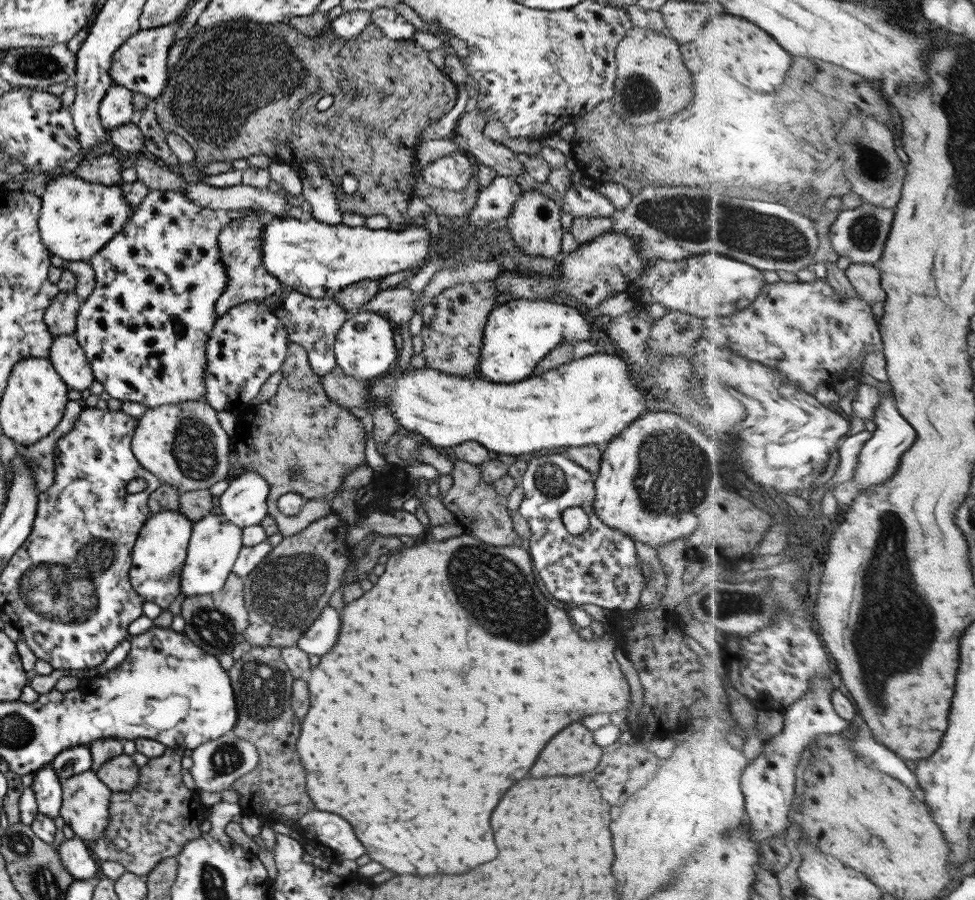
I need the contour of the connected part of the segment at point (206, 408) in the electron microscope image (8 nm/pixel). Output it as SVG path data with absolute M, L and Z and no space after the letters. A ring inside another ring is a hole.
M206 400L186 401L149 408L135 428L131 449L144 469L180 492L209 489L227 479L230 439Z

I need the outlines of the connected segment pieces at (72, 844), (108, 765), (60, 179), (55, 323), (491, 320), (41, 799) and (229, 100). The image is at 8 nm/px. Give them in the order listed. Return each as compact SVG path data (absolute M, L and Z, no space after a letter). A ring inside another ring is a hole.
M75 836L58 846L61 863L78 880L100 877L99 862L92 856L82 839Z
M126 754L107 760L95 772L112 791L130 792L138 782L139 767Z
M62 174L56 176L55 178L52 178L46 185L46 188L40 193L40 197L41 212L39 216L38 228L41 241L49 248L52 256L58 256L62 258L65 263L82 261L88 262L97 254L97 252L100 252L102 248L105 247L105 244L108 244L108 242L110 242L110 240L112 240L114 236L118 235L118 233L120 233L120 231L124 229L124 225L128 223L128 219L130 219L130 216L132 216L133 210L136 210L128 206L128 202L126 202L126 197L124 197L124 194L122 194L122 187L120 185L105 185L100 183L94 183L82 177L77 177L74 174Z
M74 289L68 292L59 291L52 299L44 313L44 322L52 337L75 333L81 303L82 299Z
M510 299L496 306L488 315L482 336L479 378L493 383L517 383L533 376L535 366L560 343L595 339L592 322L571 306L547 299Z
M51 764L42 766L33 774L31 789L34 791L40 814L52 820L60 816L63 804L62 785Z
M228 21L228 22L227 22L227 23L226 23L226 24L222 24L222 26L223 26L223 28L214 28L214 29L206 29L206 30L205 30L205 31L198 31L198 32L197 32L197 33L196 33L196 34L195 34L195 35L194 35L194 36L193 36L193 39L190 39L190 40L189 40L189 41L188 41L188 42L187 42L187 43L186 43L186 44L185 44L185 47L184 47L184 52L182 52L182 54L181 54L181 55L180 55L180 58L179 58L179 59L178 59L178 62L176 62L176 64L175 64L175 66L174 66L174 67L172 67L172 68L171 68L171 69L170 69L170 70L169 70L169 75L168 75L168 79L166 79L166 84L165 84L165 85L166 85L166 88L165 88L165 89L164 89L164 90L163 90L163 93L162 93L162 94L161 94L161 95L160 95L160 96L159 96L159 97L158 97L158 98L156 98L156 99L154 99L154 100L152 100L152 101L151 101L151 107L152 107L152 109L153 109L153 110L154 110L154 112L155 112L155 115L156 115L156 116L157 116L157 121L158 121L158 124L159 124L159 125L160 125L160 126L161 126L161 127L162 127L162 128L163 128L163 129L164 129L164 130L165 130L165 131L166 131L166 132L167 132L167 133L176 133L176 134L178 134L178 136L181 136L181 137L182 137L182 138L183 138L183 139L184 139L184 140L186 140L186 142L189 142L189 143L190 143L190 146L192 146L192 148L193 148L193 149L194 149L194 152L195 152L195 160L194 160L194 161L195 161L195 162L196 162L196 164L197 164L197 165L198 165L198 166L199 166L199 167L200 167L200 168L203 168L203 167L204 167L204 166L206 166L206 165L207 165L207 164L208 164L208 163L225 163L225 162L229 162L229 163L231 163L231 162L232 162L232 161L233 161L233 160L240 160L240 158L244 158L244 159L248 159L248 158L250 158L250 157L251 157L251 156L261 156L261 155L262 155L262 156L263 156L263 157L264 157L264 158L265 158L265 157L266 157L266 156L267 156L267 158L268 158L268 159L269 159L269 161L271 161L271 162L274 162L274 161L277 161L277 162L283 162L283 163L284 163L284 164L289 164L289 165L290 165L290 166L293 166L293 167L294 167L294 168L296 168L296 169L297 169L297 170L298 170L298 173L299 173L299 174L300 174L300 170L301 170L301 168L303 168L303 164L302 164L302 162L305 162L305 160L307 160L307 158L317 158L317 160L319 160L319 162L321 162L321 164L323 164L323 166L324 166L324 167L325 167L325 168L326 168L326 169L324 169L324 170L323 170L323 171L324 171L324 172L325 172L325 176L327 176L327 177L328 177L328 178L329 178L329 179L330 179L330 180L331 180L331 181L332 181L332 182L333 182L333 184L335 184L335 188L336 188L336 189L337 189L337 190L339 190L339 189L340 189L340 186L341 186L341 180L342 180L342 175L344 175L344 174L354 174L354 176L355 176L355 177L356 177L356 180L358 180L358 187L357 187L357 192L356 192L356 193L354 193L354 194L350 194L350 195L346 195L346 194L345 194L345 193L344 193L344 192L339 192L339 193L340 193L340 195L339 195L339 199L338 199L338 205L340 205L340 210L341 210L341 212L342 212L342 213L345 213L345 212L349 212L349 213L357 213L357 214L358 214L358 215L362 215L362 216L364 216L364 217L370 217L370 216L376 216L376 215L377 215L377 214L380 214L380 215L384 215L384 216L386 216L386 218L388 218L388 220L390 220L390 222L391 222L391 225L392 225L392 227L395 227L395 228L408 228L408 227L409 227L409 226L410 226L410 227L411 227L411 226L412 226L412 225L414 225L414 224L416 224L416 222L414 222L414 219L413 219L413 218L411 218L411 216L409 216L409 215L408 215L408 204L409 204L409 202L410 202L410 200L411 200L411 199L412 199L412 198L413 198L413 196L414 196L414 194L413 194L413 190L412 190L412 185L411 185L411 182L410 182L410 180L412 180L412 178L414 178L414 177L417 177L417 176L418 176L418 175L419 175L419 174L420 174L420 173L422 173L422 172L420 172L420 171L418 171L418 170L416 170L416 169L415 169L415 156L416 156L416 149L417 149L417 146L418 146L418 144L419 144L419 136L420 136L420 133L421 133L421 132L422 132L422 131L423 131L423 130L424 130L424 129L425 129L425 128L426 128L426 127L427 127L427 126L428 126L428 125L431 125L431 124L432 124L432 123L433 123L433 122L436 122L436 121L437 121L437 120L438 120L438 119L439 119L439 118L440 118L440 117L441 117L441 116L444 116L444 115L445 115L445 114L446 114L446 113L447 113L447 112L450 112L450 110L452 110L452 107L453 107L453 106L454 106L454 104L456 104L456 99L457 99L457 96L458 96L458 90L457 90L457 89L458 89L458 88L457 88L457 85L456 85L456 84L455 84L455 83L454 83L454 82L453 82L453 81L451 81L451 80L450 80L450 78L449 78L449 77L448 77L448 76L446 76L446 75L444 75L444 73L442 73L442 69L440 69L440 68L438 68L438 67L437 67L437 66L436 66L436 65L435 65L435 64L432 64L432 61L431 61L431 60L430 60L430 59L429 59L429 52L428 52L428 51L426 51L426 50L425 50L425 49L422 49L422 47L420 47L420 46L419 46L419 45L418 45L418 43L416 43L416 41L414 41L414 40L410 40L410 41L399 41L399 40L392 40L392 39L391 39L391 38L388 38L388 37L387 37L387 36L386 36L386 35L385 35L385 34L384 34L384 33L383 33L383 32L382 32L382 31L381 31L381 30L380 30L380 29L379 29L379 28L378 28L378 27L377 27L377 26L376 26L376 25L375 25L375 24L374 24L374 23L372 23L372 22L371 22L371 23L370 23L370 24L369 24L369 25L368 25L368 26L366 26L366 28L365 28L365 29L364 29L364 30L363 30L363 31L362 31L362 32L361 32L361 33L360 33L360 34L359 34L359 35L358 35L358 36L357 36L357 37L356 37L356 38L354 38L354 39L352 39L352 40L348 40L348 41L346 41L346 40L345 40L345 38L344 38L344 37L341 37L341 36L340 36L340 35L337 35L337 34L336 34L336 33L335 33L335 31L334 31L334 30L332 30L332 31L328 31L328 32L327 32L327 33L326 33L326 34L324 34L324 32L322 32L322 33L321 33L321 34L318 34L318 35L317 35L317 36L316 36L316 37L309 37L309 36L306 36L306 35L305 35L305 34L302 34L302 33L301 33L301 32L300 32L300 31L299 31L299 30L298 30L298 29L297 29L297 28L294 28L294 27L293 27L293 26L292 26L292 25L291 25L291 24L290 24L290 22L288 22L288 23L283 23L283 22L277 22L277 23L274 23L274 24L266 24L266 23L253 23L253 22L250 22L250 21ZM343 80L347 80L347 81L348 81L348 82L352 82L352 84L354 84L354 86L355 86L355 88L357 88L357 90L359 90L359 95L358 95L358 96L357 96L357 97L356 97L356 98L355 98L355 99L351 99L351 96L350 96L350 95L347 95L347 94L346 94L346 93L343 93L343 90L342 90L342 89L341 89L341 86L340 86L340 85L339 85L339 84L340 84L340 83L341 83L341 82L342 82L342 81L343 81ZM318 92L322 92L322 94L323 94L323 96L326 96L326 94L330 94L330 95L332 95L332 96L333 96L333 98L334 98L334 101L333 101L333 105L331 105L331 106L330 106L330 107L329 107L329 109L327 109L327 110L324 110L324 111L318 111L318 110L317 110L317 109L316 109L316 111L315 111L315 112L312 112L312 116L310 116L310 122L308 122L308 124L306 124L306 112L304 112L304 114L298 114L298 112L288 112L288 108L290 108L290 106L294 106L294 104L298 104L298 106L300 106L300 104L302 104L302 100L306 100L306 98L310 98L310 96L312 96L312 94L318 94ZM268 106L272 106L272 108L276 108L276 106L278 106L278 108L280 108L280 110L284 110L284 106L288 106L288 108L286 108L286 110L284 110L284 112L250 112L250 110L264 110L264 108L268 108ZM286 120L290 120L290 126L282 126L282 122L286 122ZM308 142L314 142L314 144L318 144L318 150L320 150L320 154L312 154L312 152L314 152L314 150L312 150L312 146L310 146L310 144L308 144Z

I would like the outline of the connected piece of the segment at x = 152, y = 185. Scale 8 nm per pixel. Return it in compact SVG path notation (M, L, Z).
M138 160L136 162L137 179L141 180L150 190L172 190L185 192L187 182L176 173L162 170L152 160Z

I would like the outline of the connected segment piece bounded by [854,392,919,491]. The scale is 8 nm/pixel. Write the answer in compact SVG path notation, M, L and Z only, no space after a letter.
M882 392L882 394L883 401L874 418L878 427L874 438L866 444L860 455L858 474L854 479L858 481L857 484L862 491L879 486L879 484L888 483L898 473L899 468L903 466L903 458L917 443L919 437L918 429L914 428L914 425L901 413L897 399L892 397L892 393Z

